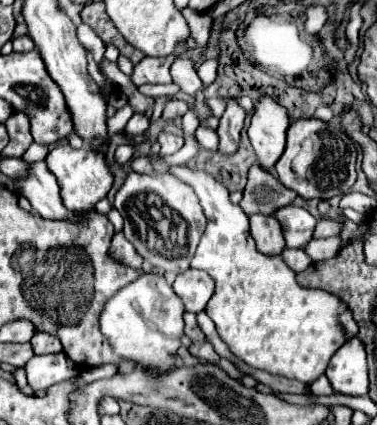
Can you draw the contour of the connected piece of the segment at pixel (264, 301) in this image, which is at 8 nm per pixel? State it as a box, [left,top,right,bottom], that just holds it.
[170,165,358,385]

